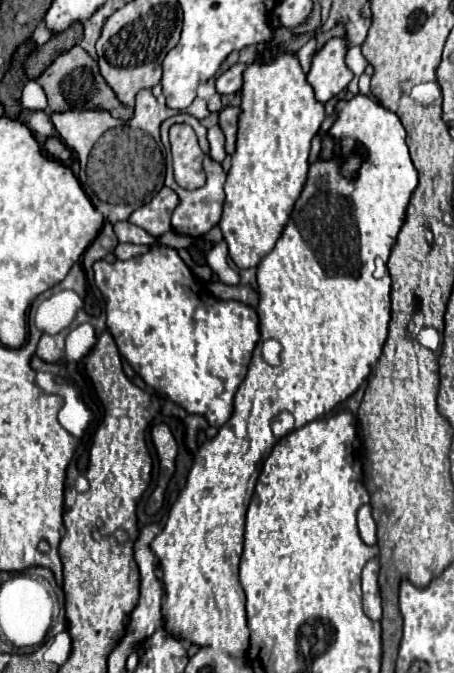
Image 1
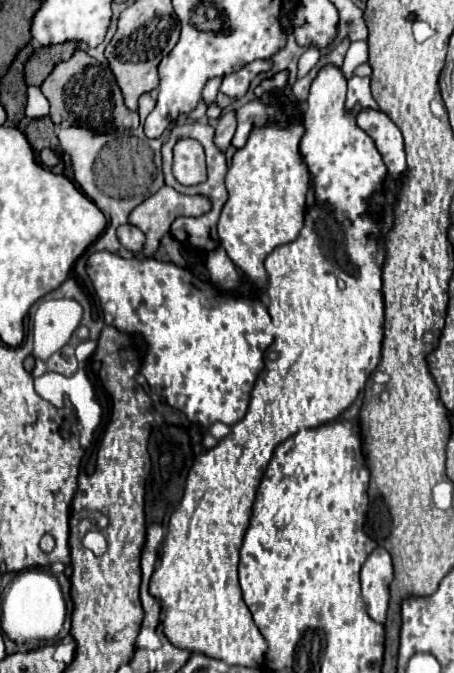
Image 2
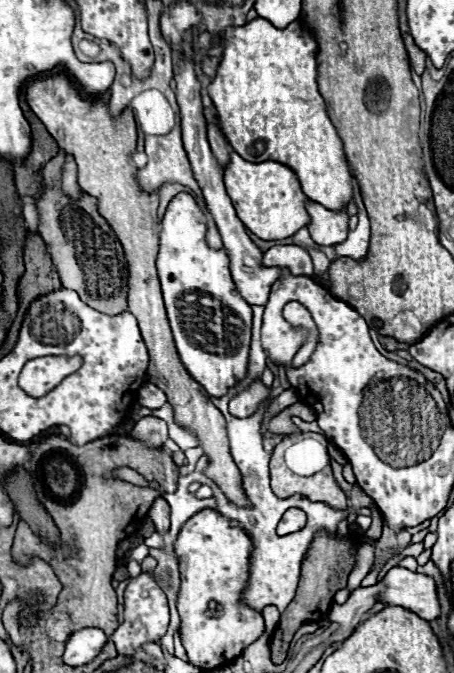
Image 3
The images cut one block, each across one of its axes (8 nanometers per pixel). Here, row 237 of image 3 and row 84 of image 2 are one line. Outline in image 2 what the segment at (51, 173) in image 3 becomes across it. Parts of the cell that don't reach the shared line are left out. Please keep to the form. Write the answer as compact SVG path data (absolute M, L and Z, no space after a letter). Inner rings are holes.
M76 50L70 60L56 64L40 88L50 102L50 118L56 126L62 122L68 122L68 124L84 124L86 128L138 128L138 114L130 112L126 108L122 92L112 76L112 72L104 64L100 64L92 56L88 56L84 50Z

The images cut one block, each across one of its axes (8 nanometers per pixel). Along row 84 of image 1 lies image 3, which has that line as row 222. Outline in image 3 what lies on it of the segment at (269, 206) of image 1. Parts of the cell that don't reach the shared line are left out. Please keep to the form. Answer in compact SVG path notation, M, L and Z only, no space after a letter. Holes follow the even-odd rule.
M232 152L230 164L224 172L224 186L236 208L238 218L252 234L256 234L262 240L282 240L310 224L310 216L306 210L308 198L302 192L296 174L280 162L268 160L252 164L240 158L236 152Z

